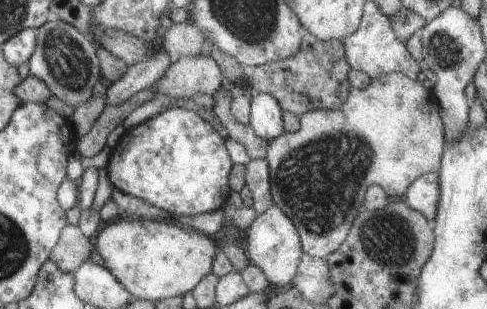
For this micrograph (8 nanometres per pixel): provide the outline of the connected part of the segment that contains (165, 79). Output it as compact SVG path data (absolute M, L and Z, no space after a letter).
M182 56L156 82L154 90L157 96L166 94L191 100L196 94L210 97L220 89L223 81L222 70L211 56Z

